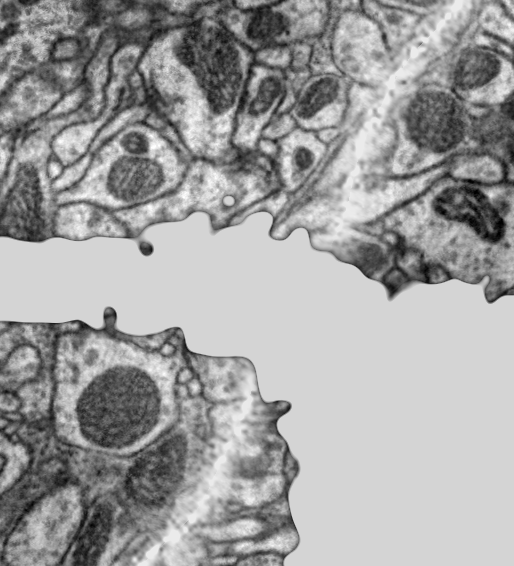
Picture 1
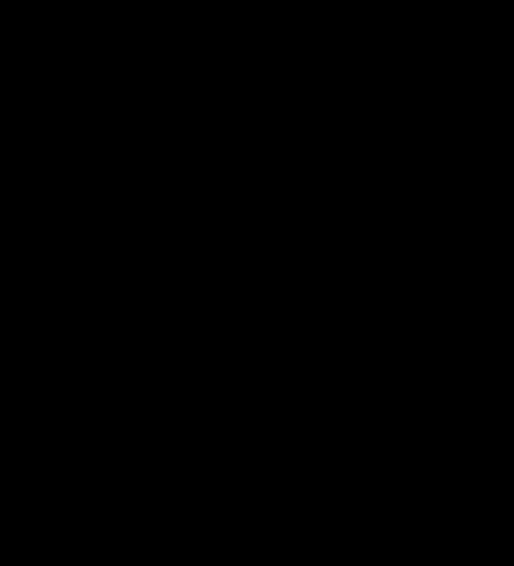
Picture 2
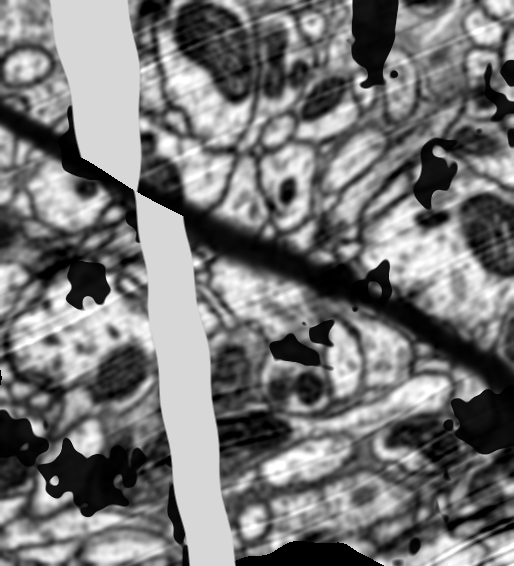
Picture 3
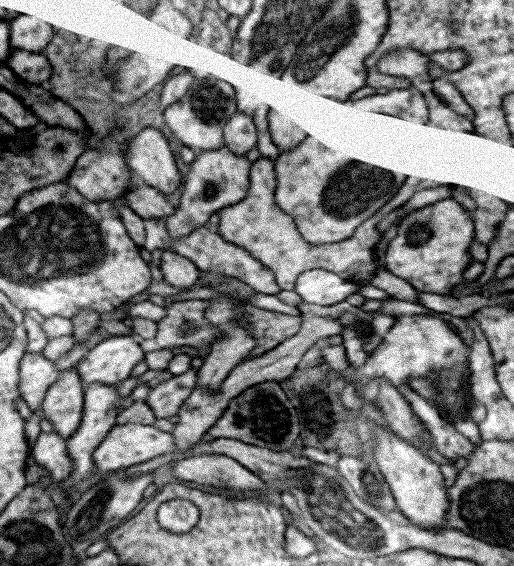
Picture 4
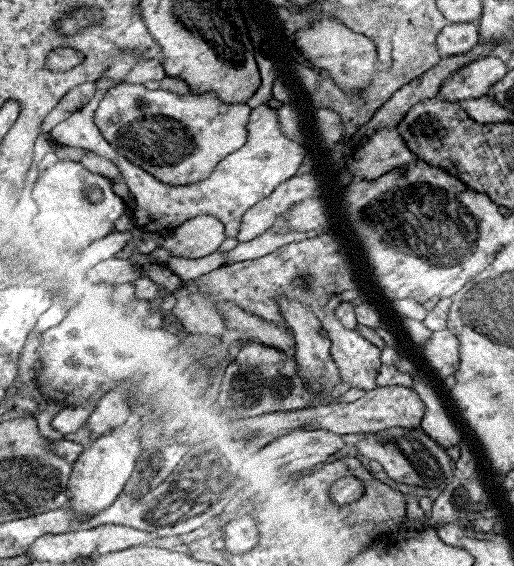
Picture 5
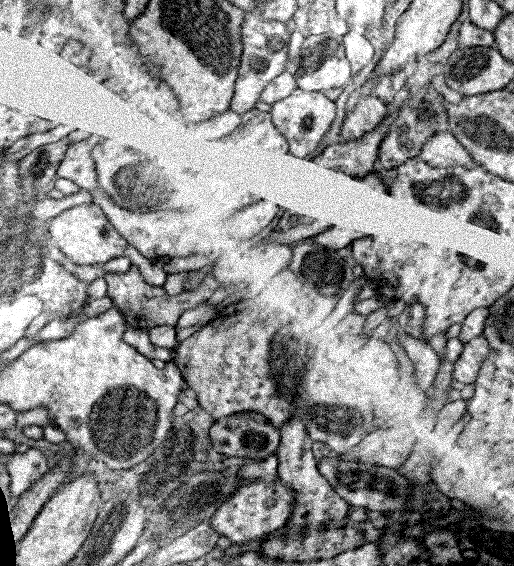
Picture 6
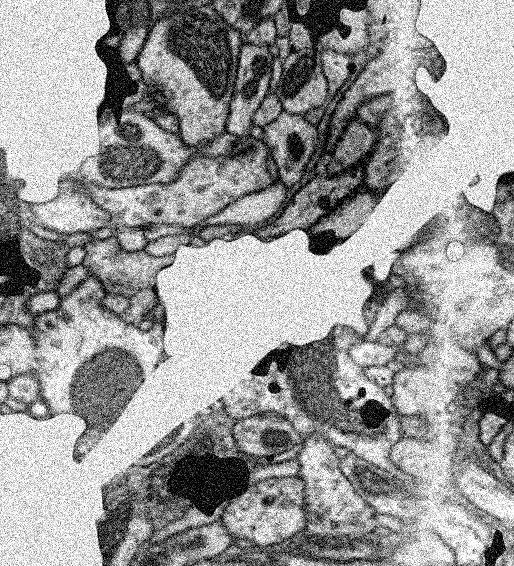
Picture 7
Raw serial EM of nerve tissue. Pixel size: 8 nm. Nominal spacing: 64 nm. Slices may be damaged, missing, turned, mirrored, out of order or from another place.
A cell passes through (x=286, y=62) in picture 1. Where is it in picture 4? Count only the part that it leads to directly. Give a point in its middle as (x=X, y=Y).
(x=236, y=5)

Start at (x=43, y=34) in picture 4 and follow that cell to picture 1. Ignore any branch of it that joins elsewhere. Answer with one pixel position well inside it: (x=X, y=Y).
(x=494, y=21)

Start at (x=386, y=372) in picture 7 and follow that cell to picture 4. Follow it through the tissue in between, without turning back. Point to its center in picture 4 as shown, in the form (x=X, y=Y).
(x=156, y=360)

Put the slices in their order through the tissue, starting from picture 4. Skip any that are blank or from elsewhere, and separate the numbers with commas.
4, 5, 3, 6, 7, 1

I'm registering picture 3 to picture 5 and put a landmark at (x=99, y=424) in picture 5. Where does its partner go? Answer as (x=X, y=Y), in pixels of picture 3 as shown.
(x=75, y=403)

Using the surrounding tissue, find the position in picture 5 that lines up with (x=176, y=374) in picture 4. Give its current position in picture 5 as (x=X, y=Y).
(x=349, y=330)

